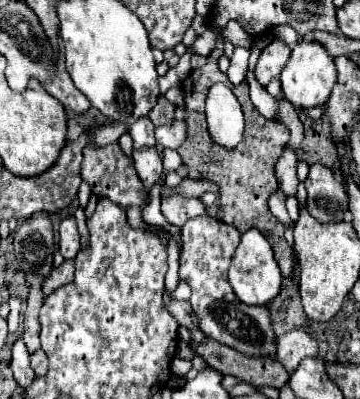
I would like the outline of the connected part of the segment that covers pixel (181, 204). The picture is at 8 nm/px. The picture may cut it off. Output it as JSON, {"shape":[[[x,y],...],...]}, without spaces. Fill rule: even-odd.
{"shape":[[[169,197],[161,201],[163,217],[175,225],[177,229],[183,227],[189,219],[195,219],[205,213],[205,205],[199,199],[185,199],[185,197]]]}

